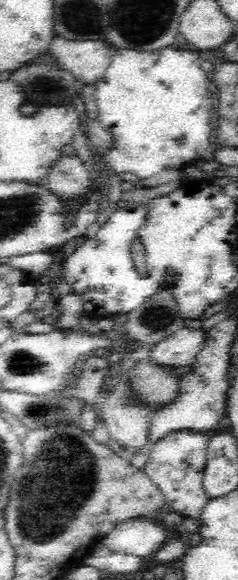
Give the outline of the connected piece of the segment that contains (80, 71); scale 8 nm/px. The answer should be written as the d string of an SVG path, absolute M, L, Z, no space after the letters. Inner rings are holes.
M57 36L50 44L50 56L55 64L62 70L74 74L76 78L84 80L84 85L93 85L104 77L108 65L112 60L116 48L110 46L106 41L94 41L93 39L68 39Z

